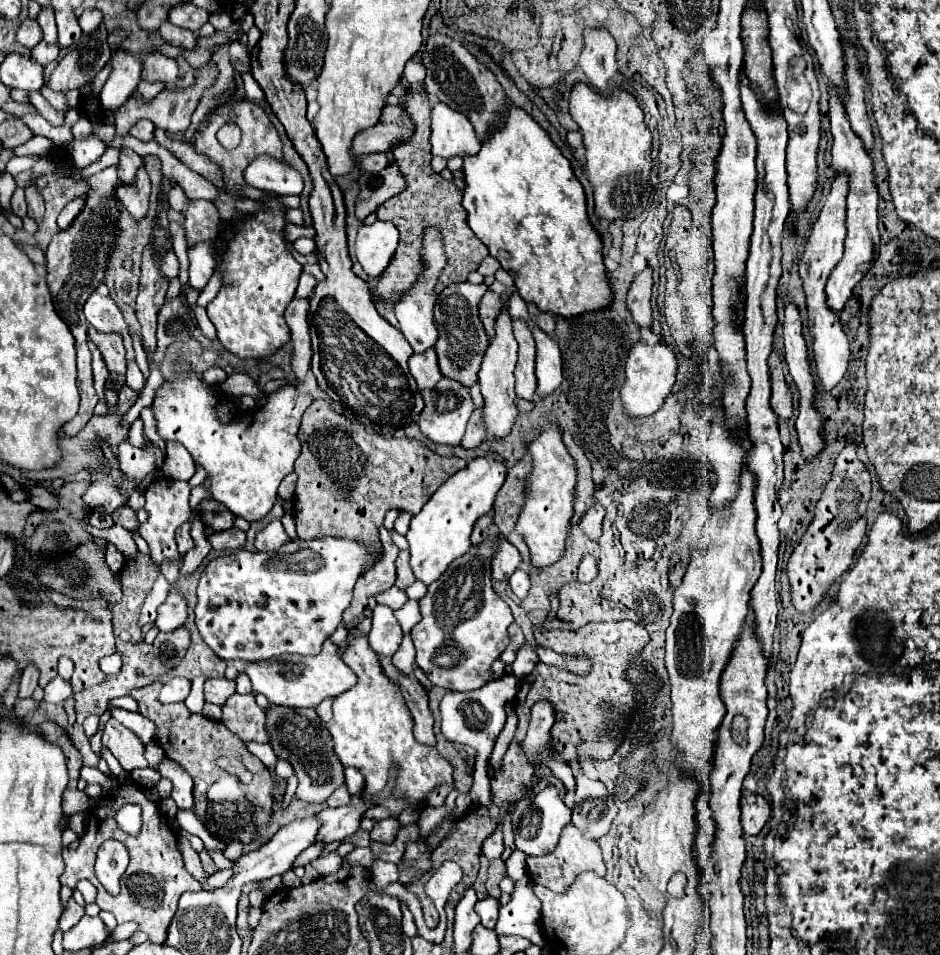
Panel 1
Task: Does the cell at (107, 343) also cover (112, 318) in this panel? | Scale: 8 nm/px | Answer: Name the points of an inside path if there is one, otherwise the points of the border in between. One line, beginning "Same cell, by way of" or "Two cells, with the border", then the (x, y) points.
Two cells, with the border (88, 325), (93, 326), (93, 328), (96, 328), (97, 330), (99, 330), (99, 332), (120, 334), (120, 337), (123, 339), (126, 349), (126, 363)

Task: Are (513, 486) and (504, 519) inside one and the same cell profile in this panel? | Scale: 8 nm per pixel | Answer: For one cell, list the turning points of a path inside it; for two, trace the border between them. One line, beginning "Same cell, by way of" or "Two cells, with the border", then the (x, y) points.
Same cell, by way of (501, 501)

